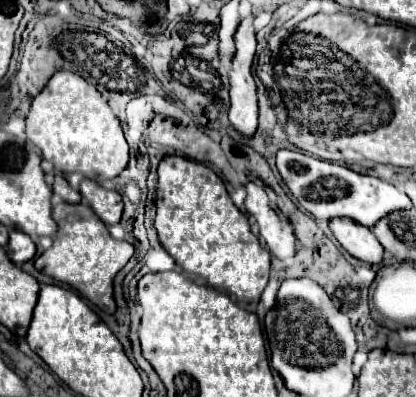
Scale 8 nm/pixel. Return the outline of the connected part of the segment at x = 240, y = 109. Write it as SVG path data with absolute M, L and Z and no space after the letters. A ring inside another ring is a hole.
M236 54L232 58L232 66L228 72L230 80L230 122L232 126L244 134L252 136L258 126L258 96L256 96L256 82L252 78L252 60L254 56Z

